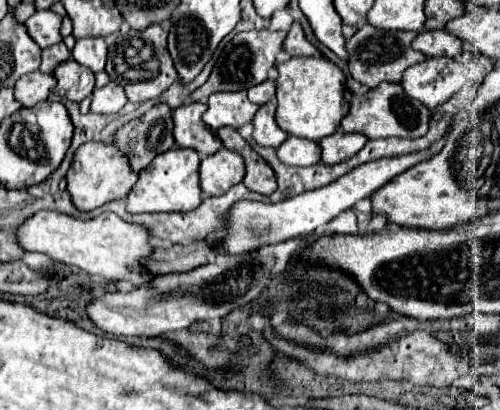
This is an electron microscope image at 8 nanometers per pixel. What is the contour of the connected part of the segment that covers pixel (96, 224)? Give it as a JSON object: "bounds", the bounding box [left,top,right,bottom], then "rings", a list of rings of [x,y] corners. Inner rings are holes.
{"bounds":[17,211,153,285],"rings":[[[39,211],[27,217],[17,229],[17,243],[25,251],[37,251],[49,255],[53,261],[75,265],[91,277],[103,281],[131,281],[133,285],[143,285],[153,277],[141,277],[137,261],[151,253],[153,247],[147,243],[149,233],[137,223],[127,223],[115,213],[101,213],[95,219],[75,219],[59,211]]]}

